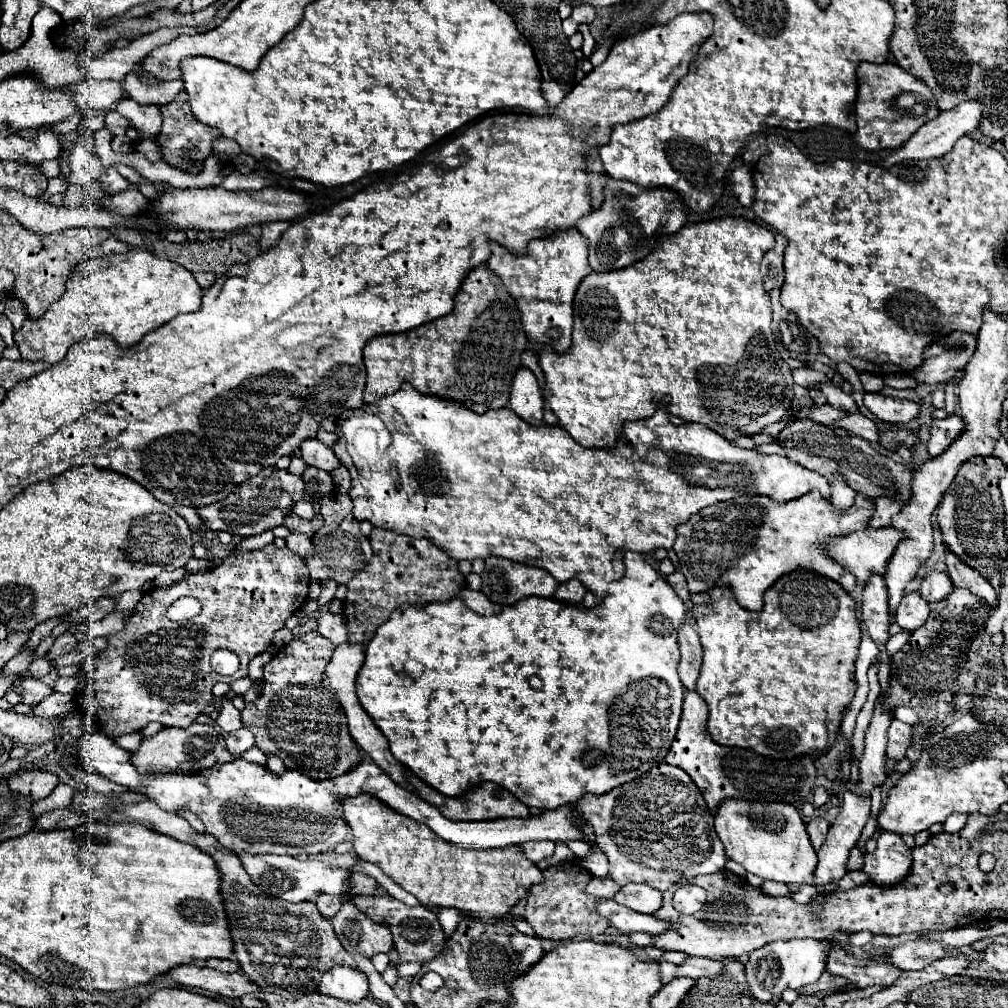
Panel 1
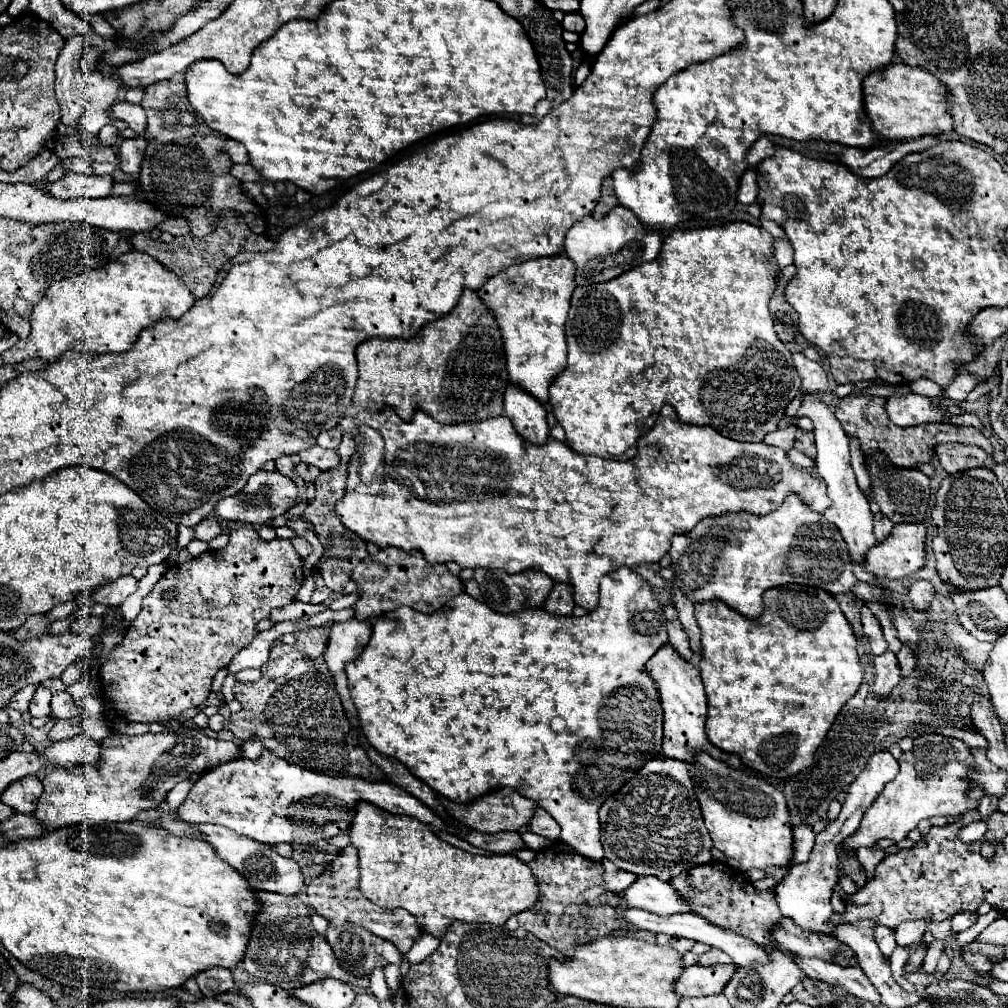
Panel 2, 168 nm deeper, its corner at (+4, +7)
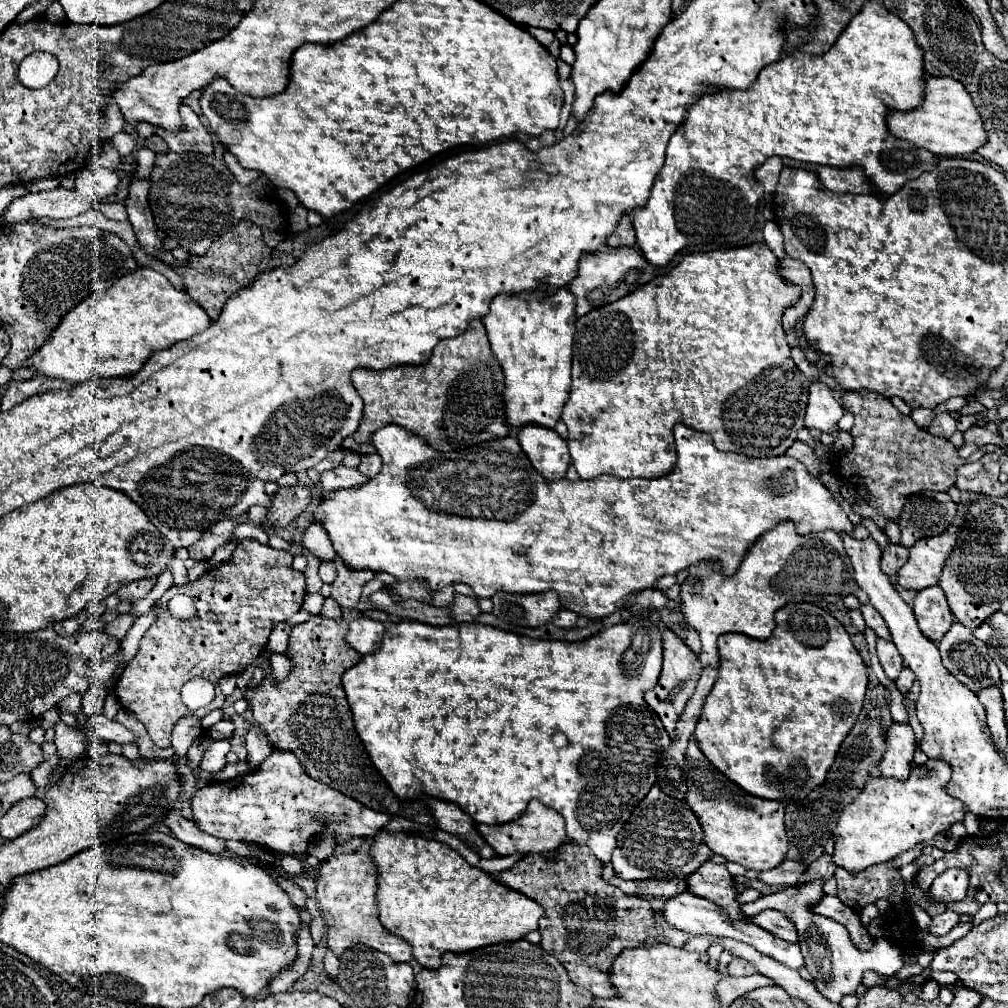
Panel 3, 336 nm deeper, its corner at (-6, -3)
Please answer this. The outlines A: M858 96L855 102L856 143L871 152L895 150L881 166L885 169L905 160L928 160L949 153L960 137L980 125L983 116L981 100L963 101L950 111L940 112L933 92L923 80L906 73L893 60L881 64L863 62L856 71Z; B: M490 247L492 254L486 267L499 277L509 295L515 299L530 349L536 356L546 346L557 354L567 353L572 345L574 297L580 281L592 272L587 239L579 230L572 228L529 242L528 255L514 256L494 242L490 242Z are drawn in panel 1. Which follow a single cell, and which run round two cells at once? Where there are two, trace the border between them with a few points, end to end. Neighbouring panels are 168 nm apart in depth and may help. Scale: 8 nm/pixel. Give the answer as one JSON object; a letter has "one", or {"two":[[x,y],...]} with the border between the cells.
{"A":{"two":[[940,112],[927,120],[895,150]]},"B":"one"}

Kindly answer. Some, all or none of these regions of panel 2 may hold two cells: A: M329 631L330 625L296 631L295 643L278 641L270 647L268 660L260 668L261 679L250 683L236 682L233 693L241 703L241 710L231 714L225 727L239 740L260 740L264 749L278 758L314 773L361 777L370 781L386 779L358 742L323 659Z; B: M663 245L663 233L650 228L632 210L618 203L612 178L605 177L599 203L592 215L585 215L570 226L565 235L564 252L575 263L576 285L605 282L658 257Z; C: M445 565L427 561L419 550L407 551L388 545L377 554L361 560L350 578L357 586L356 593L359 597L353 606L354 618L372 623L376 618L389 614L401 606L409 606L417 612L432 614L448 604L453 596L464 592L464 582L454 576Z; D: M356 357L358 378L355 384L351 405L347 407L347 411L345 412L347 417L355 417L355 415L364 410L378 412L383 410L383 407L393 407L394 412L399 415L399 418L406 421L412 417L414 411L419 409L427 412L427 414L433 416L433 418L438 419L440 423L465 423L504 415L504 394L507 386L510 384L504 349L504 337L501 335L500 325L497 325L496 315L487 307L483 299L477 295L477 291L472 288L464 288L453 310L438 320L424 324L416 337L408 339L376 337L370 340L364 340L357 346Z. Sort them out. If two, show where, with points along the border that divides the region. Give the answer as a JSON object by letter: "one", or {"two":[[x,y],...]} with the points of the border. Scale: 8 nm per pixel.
{"A":"one","B":{"two":[[618,203],[599,217],[591,215]]},"C":"one","D":"one"}

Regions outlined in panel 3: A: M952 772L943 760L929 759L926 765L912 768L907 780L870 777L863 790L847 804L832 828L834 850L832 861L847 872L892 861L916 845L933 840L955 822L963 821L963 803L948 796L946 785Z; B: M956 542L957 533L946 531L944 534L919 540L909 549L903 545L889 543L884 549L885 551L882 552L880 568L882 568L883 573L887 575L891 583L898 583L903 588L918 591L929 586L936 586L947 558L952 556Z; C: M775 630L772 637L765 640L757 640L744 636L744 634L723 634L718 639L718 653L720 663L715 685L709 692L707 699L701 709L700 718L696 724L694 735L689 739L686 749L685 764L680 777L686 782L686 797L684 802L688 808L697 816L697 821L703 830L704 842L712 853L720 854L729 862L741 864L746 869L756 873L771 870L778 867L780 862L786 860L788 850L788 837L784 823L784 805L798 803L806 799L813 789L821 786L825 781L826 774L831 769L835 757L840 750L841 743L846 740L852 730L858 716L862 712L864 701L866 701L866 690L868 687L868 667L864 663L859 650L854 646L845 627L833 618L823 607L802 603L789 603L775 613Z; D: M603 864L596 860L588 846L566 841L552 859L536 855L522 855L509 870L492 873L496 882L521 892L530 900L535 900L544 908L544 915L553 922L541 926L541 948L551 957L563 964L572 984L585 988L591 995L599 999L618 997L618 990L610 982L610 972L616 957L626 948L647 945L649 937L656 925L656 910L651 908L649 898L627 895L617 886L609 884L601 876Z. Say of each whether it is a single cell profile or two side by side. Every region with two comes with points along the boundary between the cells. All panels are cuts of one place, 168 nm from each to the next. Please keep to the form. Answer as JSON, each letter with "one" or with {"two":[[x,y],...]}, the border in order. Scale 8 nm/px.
{"A":"one","B":{"two":[[909,549],[906,561],[898,569],[895,576],[896,582]]},"C":{"two":[[694,735],[700,751],[732,782],[750,795],[773,799],[784,804]]},"D":"one"}

